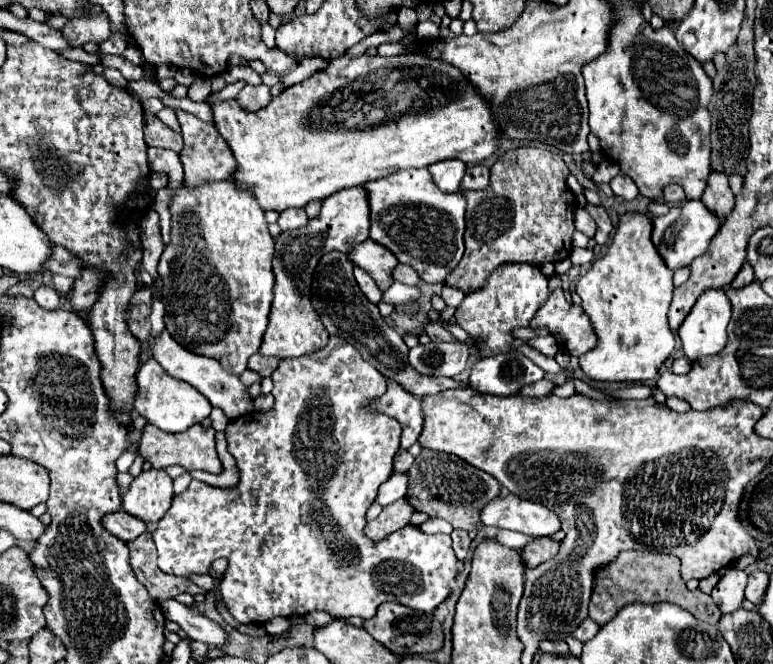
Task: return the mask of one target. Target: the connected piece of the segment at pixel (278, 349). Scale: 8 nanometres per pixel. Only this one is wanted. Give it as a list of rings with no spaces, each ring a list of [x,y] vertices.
[[[348,188],[332,194],[330,198],[322,200],[322,210],[316,218],[312,218],[306,226],[298,230],[286,230],[278,238],[274,238],[274,256],[272,256],[272,270],[274,270],[274,300],[272,310],[268,316],[268,328],[260,346],[264,356],[276,358],[296,358],[310,352],[320,350],[328,344],[328,332],[324,330],[320,316],[312,310],[310,302],[310,284],[312,284],[312,270],[322,254],[340,250],[348,254],[356,244],[368,240],[368,226],[370,226],[370,210],[368,210],[368,196],[362,188]]]

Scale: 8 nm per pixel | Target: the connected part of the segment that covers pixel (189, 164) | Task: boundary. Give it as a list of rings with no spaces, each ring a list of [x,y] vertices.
[[[174,110],[174,112],[180,120],[182,136],[184,136],[184,150],[180,154],[180,160],[184,164],[186,182],[196,184],[196,182],[214,182],[214,180],[230,178],[236,172],[236,158],[232,154],[230,146],[226,144],[226,140],[216,130],[216,126],[202,122],[202,120],[198,120],[196,116],[192,116],[184,110]]]

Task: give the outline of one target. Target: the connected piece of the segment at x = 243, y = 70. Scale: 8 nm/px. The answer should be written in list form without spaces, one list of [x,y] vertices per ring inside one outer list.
[[[229,66],[226,71],[221,74],[227,84],[232,84],[236,80],[246,80],[252,86],[262,84],[262,78],[250,68],[250,66]]]

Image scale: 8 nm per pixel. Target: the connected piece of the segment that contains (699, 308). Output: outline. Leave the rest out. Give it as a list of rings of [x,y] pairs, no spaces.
[[[706,290],[696,300],[696,304],[692,306],[692,310],[678,328],[678,336],[682,340],[682,348],[688,360],[694,362],[700,356],[712,356],[722,352],[722,348],[726,346],[726,326],[730,322],[730,314],[732,306],[728,304],[728,296],[724,294],[724,290]]]

